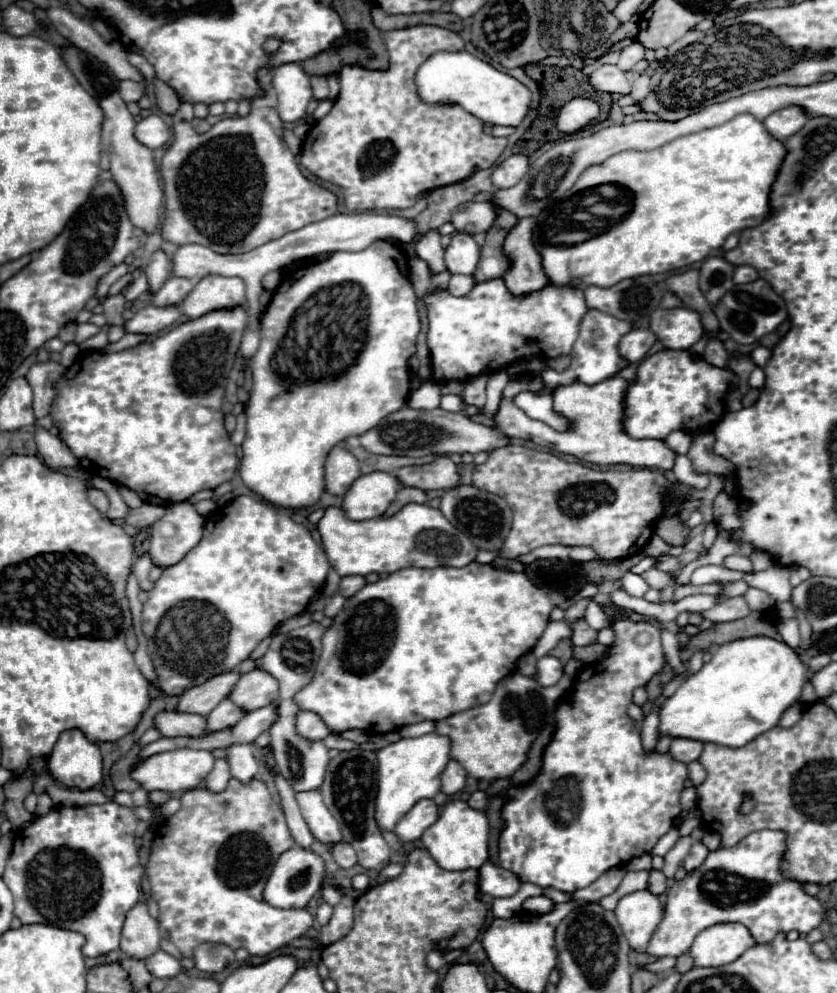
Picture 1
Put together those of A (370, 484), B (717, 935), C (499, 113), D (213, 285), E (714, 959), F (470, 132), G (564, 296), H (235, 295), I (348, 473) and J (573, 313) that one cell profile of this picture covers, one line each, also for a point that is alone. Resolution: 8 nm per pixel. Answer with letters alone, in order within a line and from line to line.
A
B E
C
D H
F
G J
I

